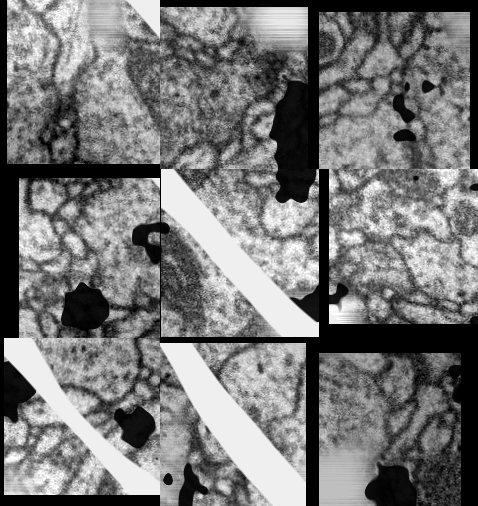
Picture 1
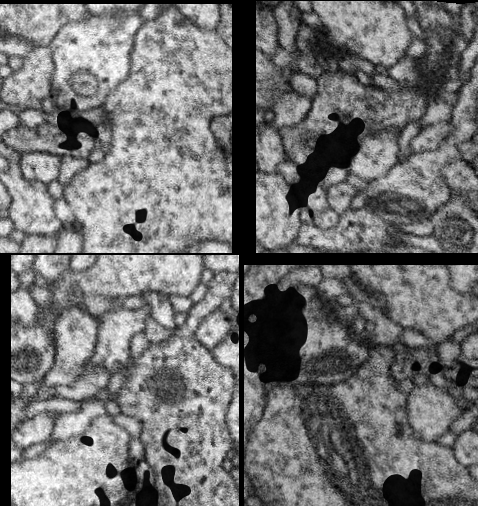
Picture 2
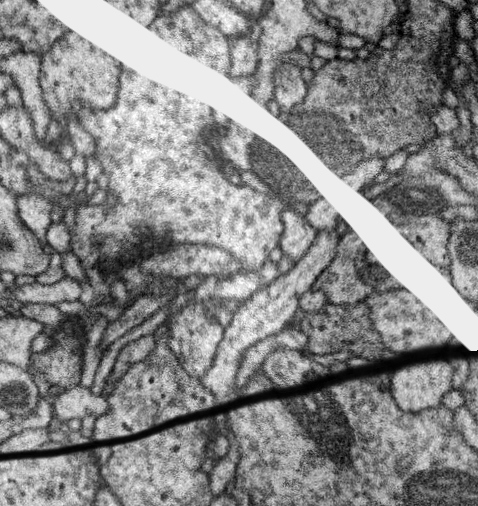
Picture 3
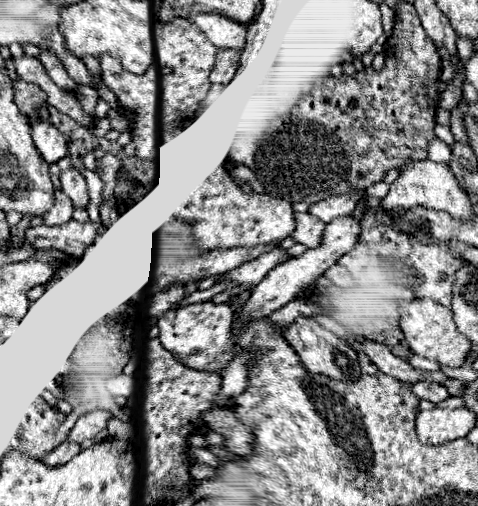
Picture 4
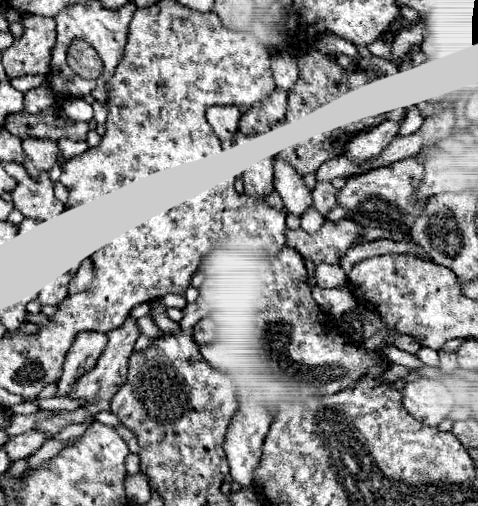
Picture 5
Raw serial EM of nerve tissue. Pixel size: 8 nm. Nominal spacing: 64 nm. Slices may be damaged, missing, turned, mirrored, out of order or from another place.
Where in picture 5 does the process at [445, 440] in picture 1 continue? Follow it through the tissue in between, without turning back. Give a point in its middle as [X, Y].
[260, 121]

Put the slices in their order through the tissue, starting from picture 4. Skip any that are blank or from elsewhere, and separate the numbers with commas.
4, 3, 1, 2, 5

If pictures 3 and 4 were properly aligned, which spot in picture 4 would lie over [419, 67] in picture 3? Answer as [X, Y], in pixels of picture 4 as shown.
[408, 93]

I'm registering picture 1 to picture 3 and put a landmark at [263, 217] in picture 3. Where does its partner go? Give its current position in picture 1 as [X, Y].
[120, 349]

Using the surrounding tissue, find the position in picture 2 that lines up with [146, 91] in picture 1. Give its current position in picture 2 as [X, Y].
[314, 433]

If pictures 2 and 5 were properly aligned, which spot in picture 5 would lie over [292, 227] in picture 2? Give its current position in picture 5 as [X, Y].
[278, 239]

